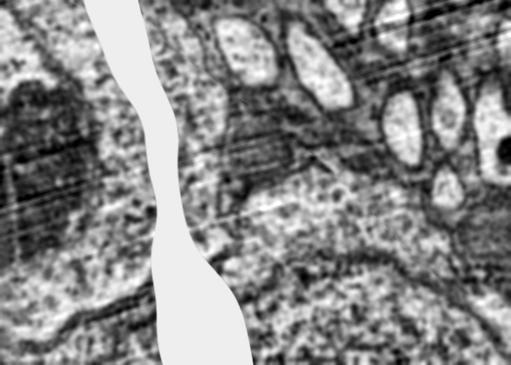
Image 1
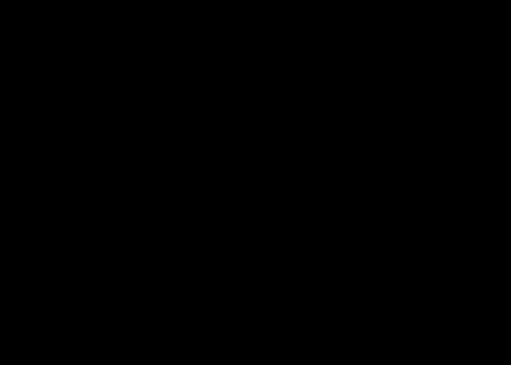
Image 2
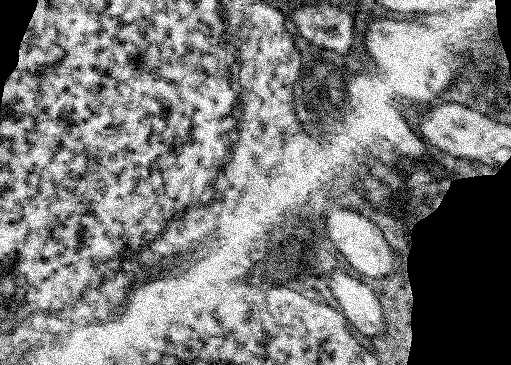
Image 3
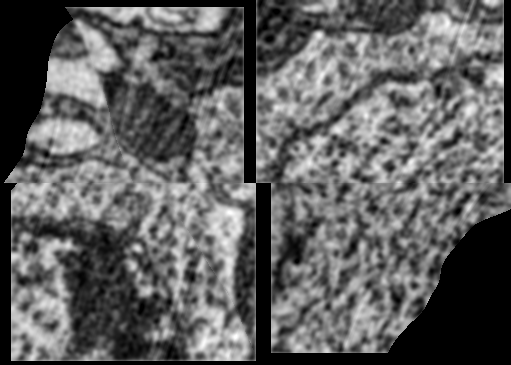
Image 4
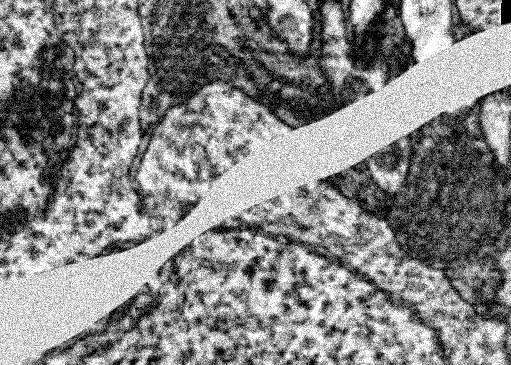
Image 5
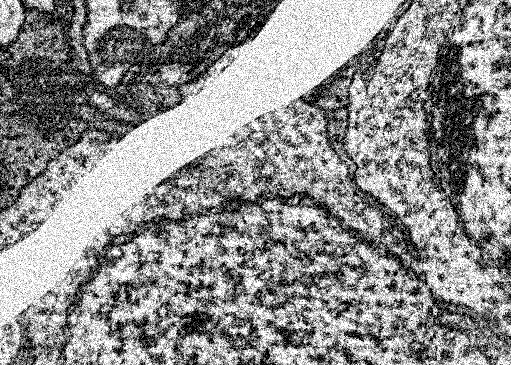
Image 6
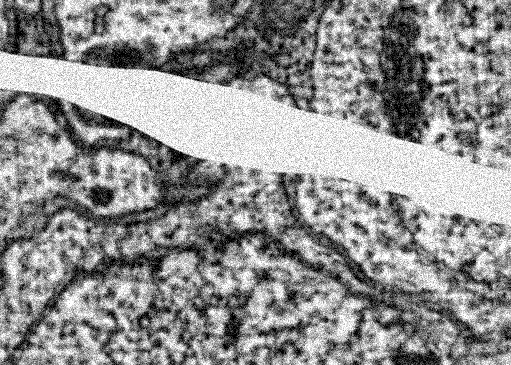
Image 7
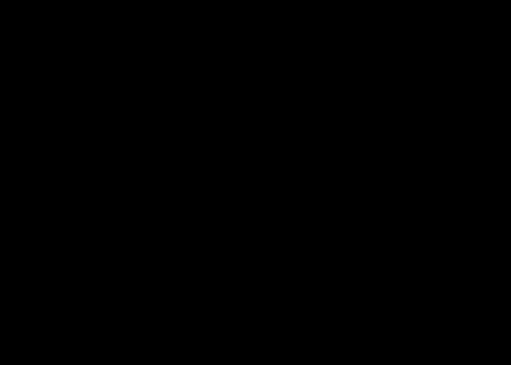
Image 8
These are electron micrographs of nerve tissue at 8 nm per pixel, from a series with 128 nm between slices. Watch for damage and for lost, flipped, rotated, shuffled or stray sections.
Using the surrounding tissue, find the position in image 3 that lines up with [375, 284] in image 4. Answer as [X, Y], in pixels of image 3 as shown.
[68, 185]

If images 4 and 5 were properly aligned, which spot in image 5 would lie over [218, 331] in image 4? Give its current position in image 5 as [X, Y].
[67, 236]

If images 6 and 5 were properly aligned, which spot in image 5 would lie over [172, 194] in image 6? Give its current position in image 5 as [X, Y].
[343, 247]

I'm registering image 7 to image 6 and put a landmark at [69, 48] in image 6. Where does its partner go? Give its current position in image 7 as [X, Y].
[47, 111]

